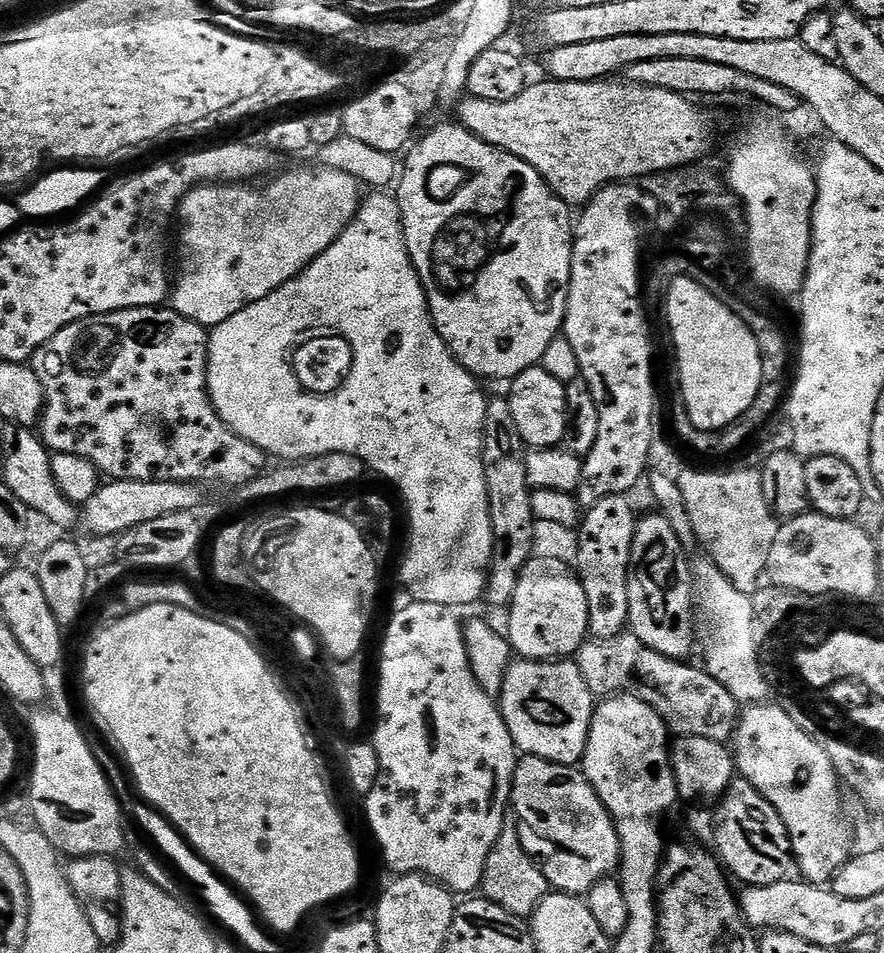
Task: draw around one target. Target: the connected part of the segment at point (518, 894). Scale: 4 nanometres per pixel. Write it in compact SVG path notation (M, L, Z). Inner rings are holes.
M508 822L500 831L500 836L494 842L484 863L484 873L478 888L483 899L502 906L502 910L506 910L511 916L528 918L548 895L550 885L544 876L544 871L534 859L533 853L529 849L528 852L524 849L524 844L520 841L515 826L517 827L515 823Z

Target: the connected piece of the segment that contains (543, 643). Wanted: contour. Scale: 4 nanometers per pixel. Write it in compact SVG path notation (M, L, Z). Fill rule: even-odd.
M533 555L528 565L520 571L518 590L514 590L514 598L507 605L508 628L506 635L512 643L513 653L525 660L547 660L555 662L572 658L579 653L580 647L589 639L588 603L586 590L582 590L582 582L571 567L568 568L556 556Z

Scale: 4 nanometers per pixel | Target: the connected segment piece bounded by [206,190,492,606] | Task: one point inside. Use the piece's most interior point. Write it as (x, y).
(285, 373)

